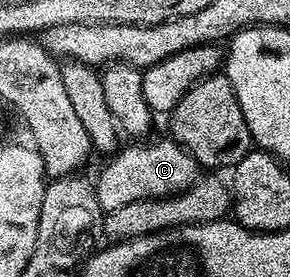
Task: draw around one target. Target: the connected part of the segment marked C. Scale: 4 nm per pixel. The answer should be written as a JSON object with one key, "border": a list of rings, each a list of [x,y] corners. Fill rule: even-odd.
{"border":[[[173,138],[134,141],[131,147],[123,146],[113,152],[96,178],[96,194],[103,212],[132,205],[141,199],[164,199],[187,191],[200,177],[198,163]]]}

